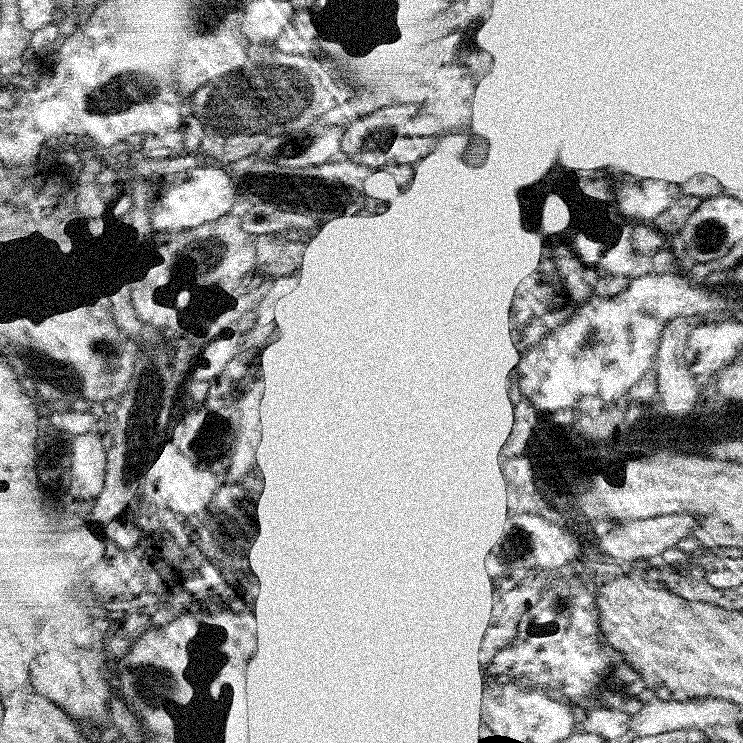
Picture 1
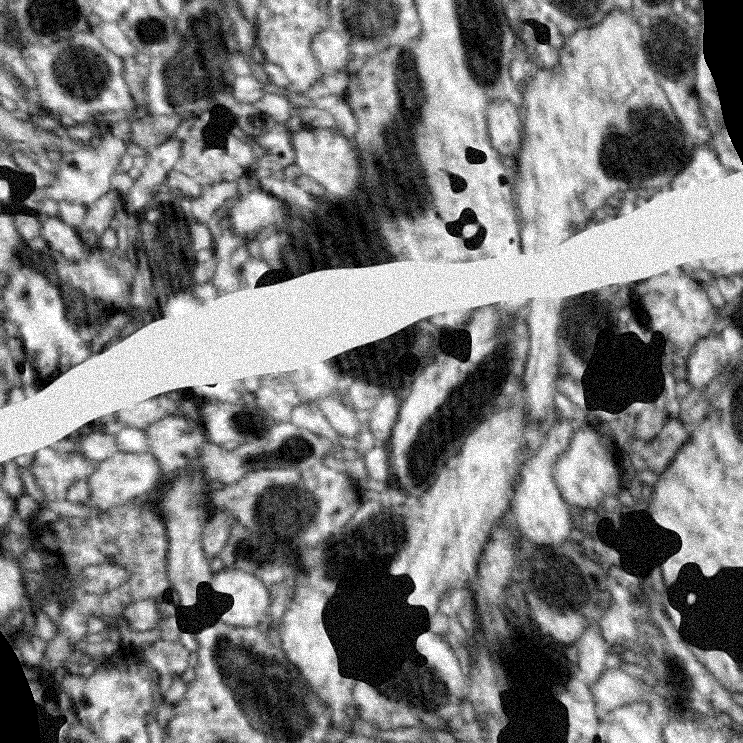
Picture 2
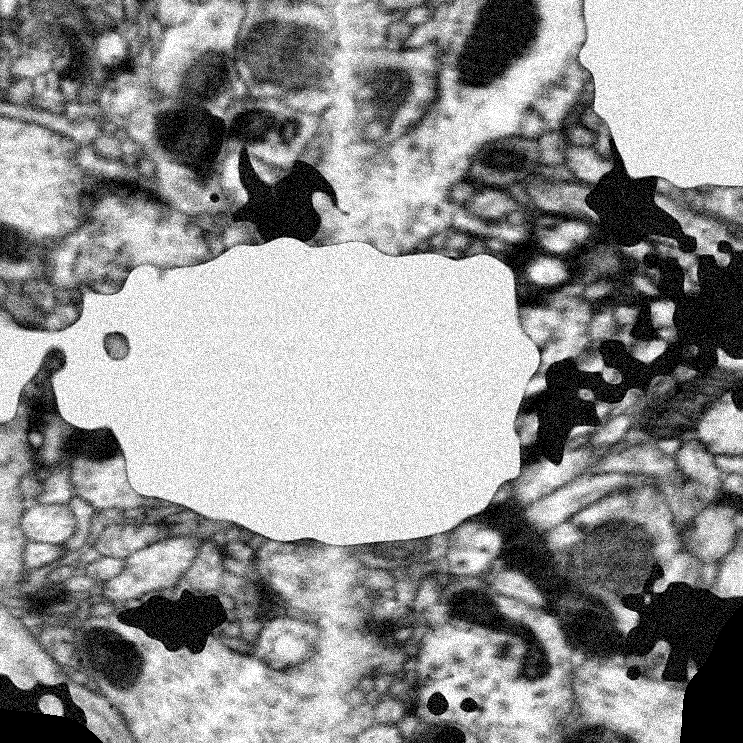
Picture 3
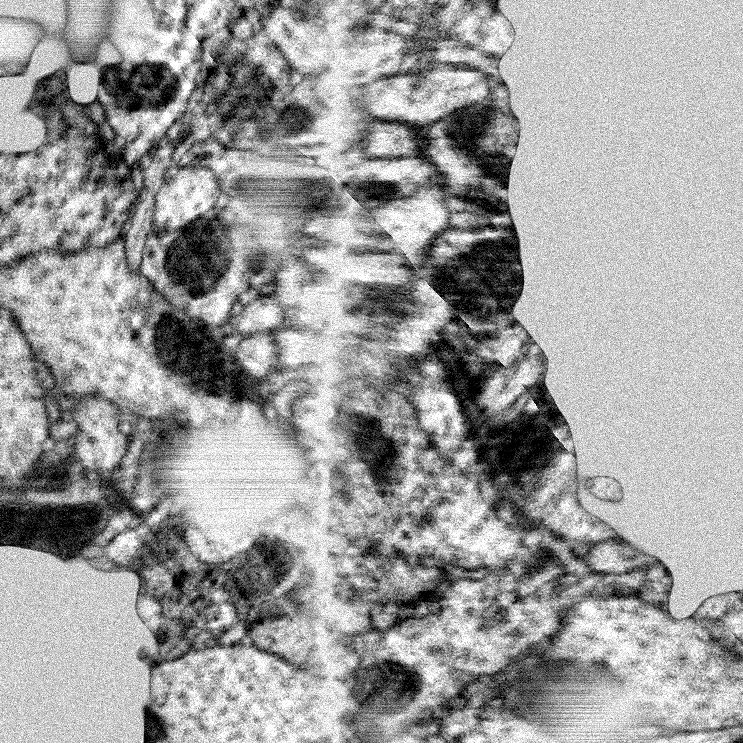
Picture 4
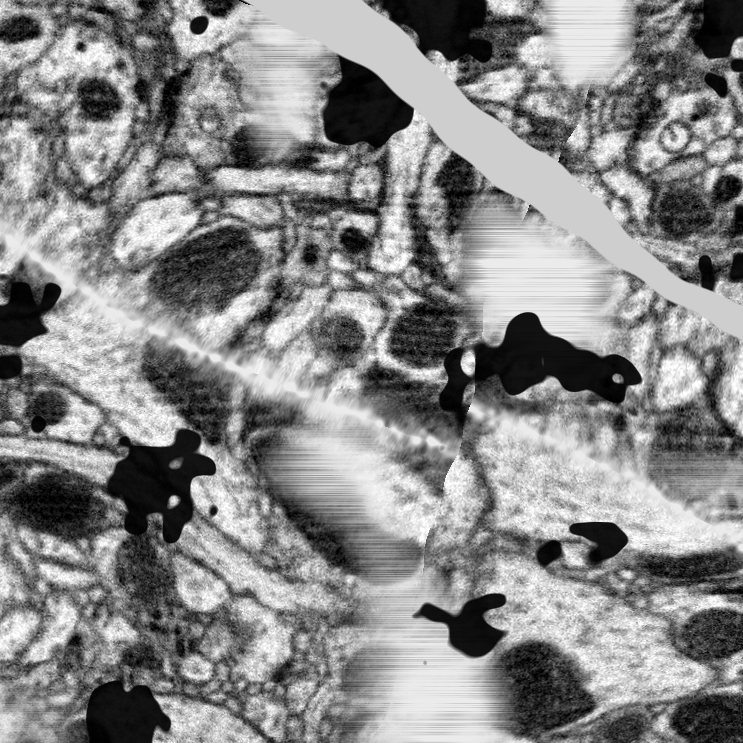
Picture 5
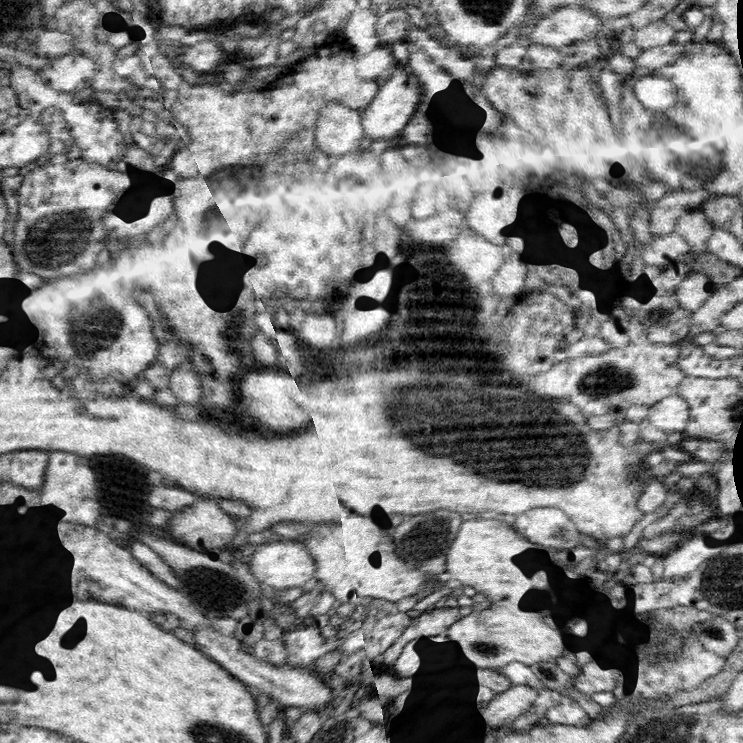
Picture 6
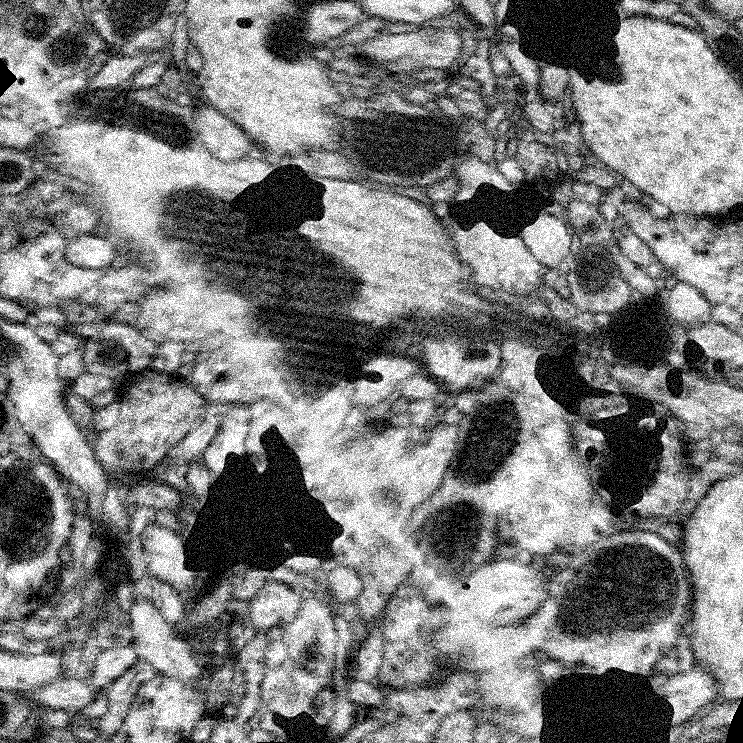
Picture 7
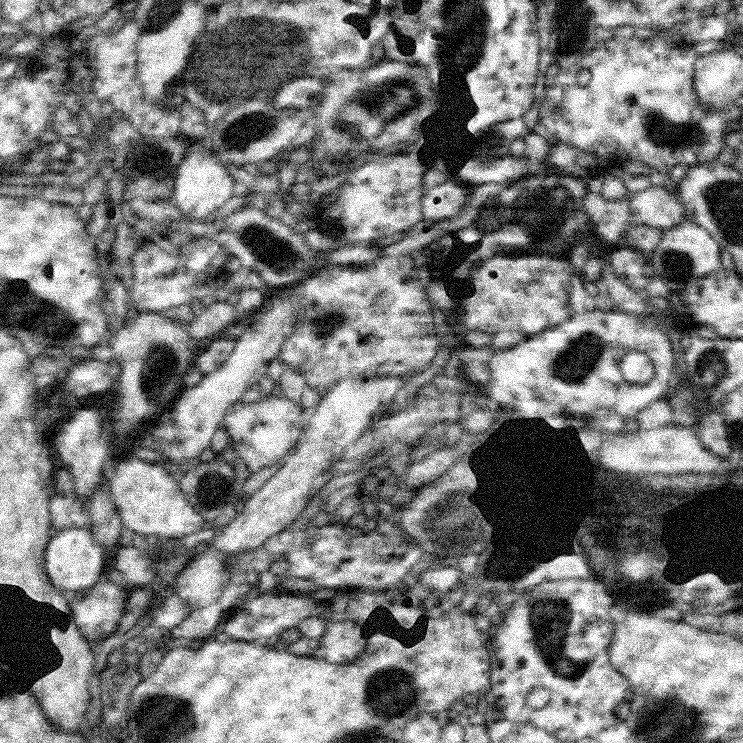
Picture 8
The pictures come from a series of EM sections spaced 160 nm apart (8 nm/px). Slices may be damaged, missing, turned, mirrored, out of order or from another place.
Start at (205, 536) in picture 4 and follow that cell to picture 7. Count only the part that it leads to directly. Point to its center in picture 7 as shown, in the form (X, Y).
(547, 239)

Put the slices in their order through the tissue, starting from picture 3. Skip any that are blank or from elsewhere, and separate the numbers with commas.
3, 8, 1, 4, 5, 2, 7, 6

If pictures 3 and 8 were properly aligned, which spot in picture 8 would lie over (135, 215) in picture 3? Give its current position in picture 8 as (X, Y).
(123, 262)

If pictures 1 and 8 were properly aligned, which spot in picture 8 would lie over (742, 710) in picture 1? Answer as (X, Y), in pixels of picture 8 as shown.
(710, 737)

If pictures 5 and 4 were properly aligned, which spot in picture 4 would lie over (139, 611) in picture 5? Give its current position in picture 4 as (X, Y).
(168, 582)

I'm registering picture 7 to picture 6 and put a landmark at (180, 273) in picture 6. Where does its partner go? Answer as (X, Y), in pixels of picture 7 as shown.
(517, 503)

